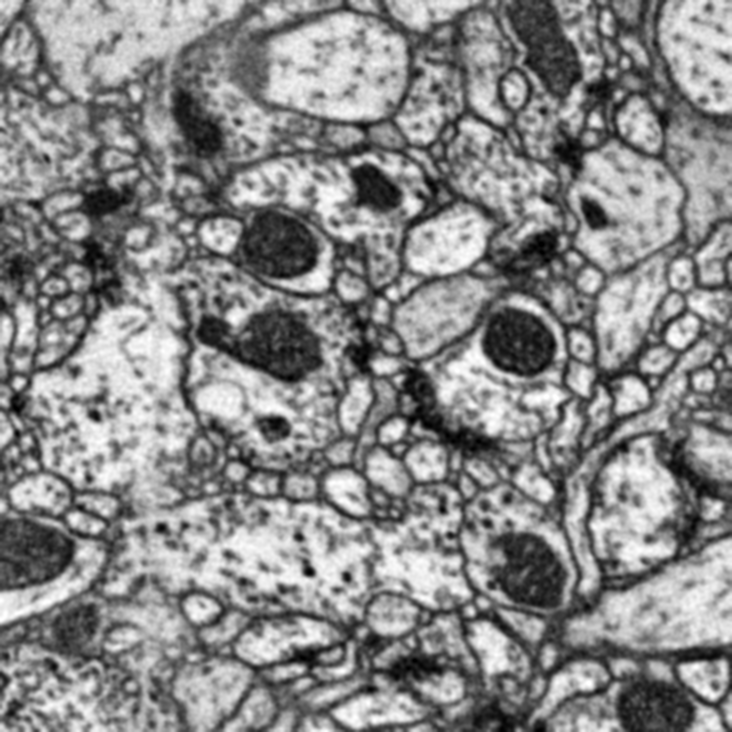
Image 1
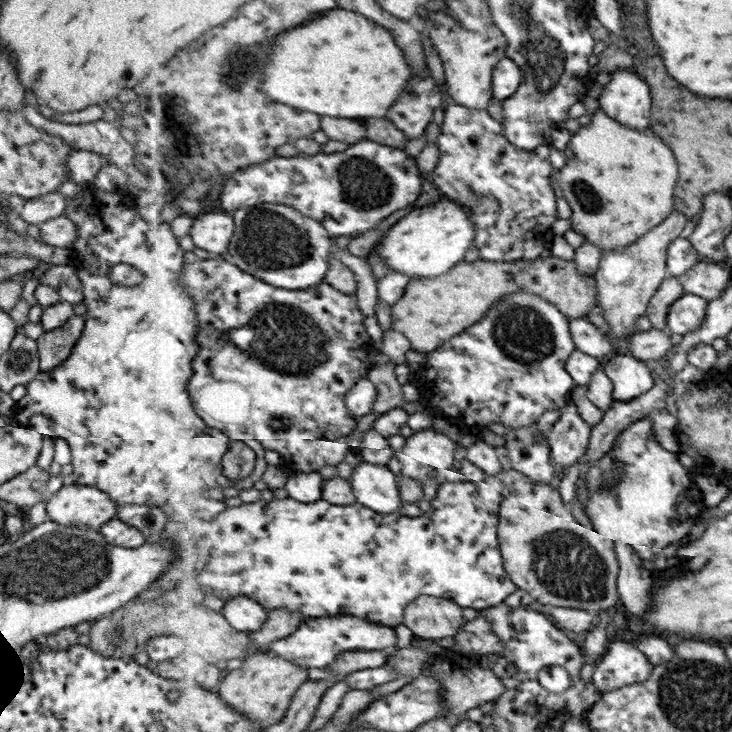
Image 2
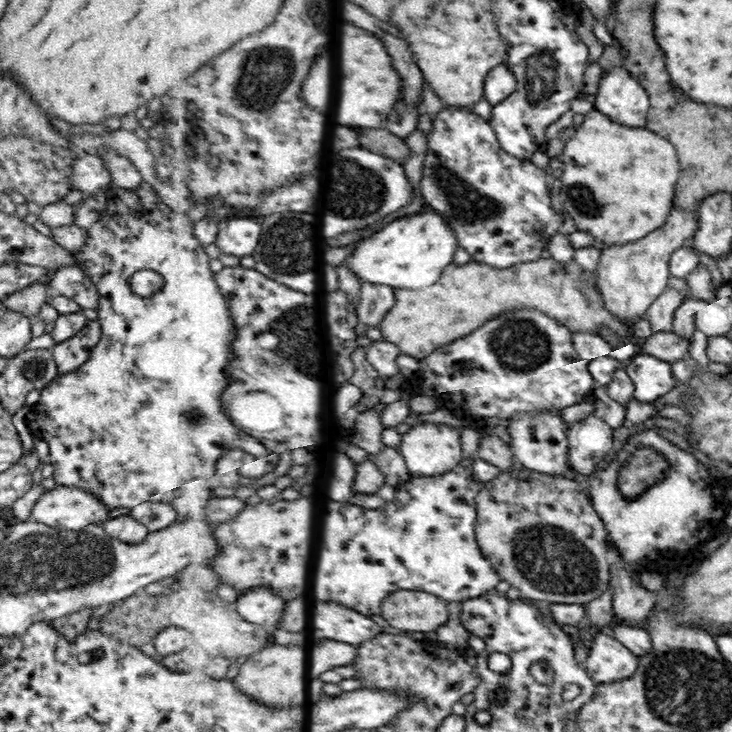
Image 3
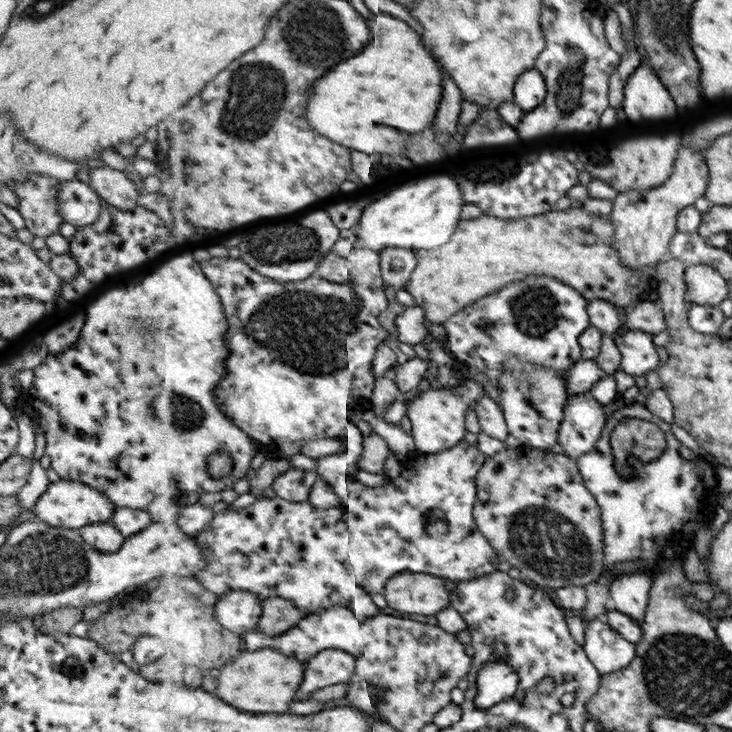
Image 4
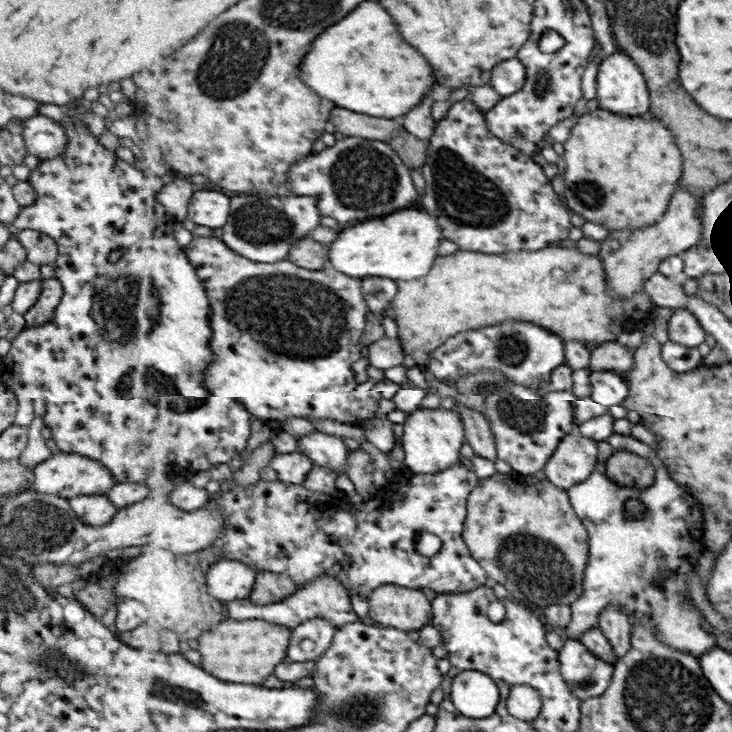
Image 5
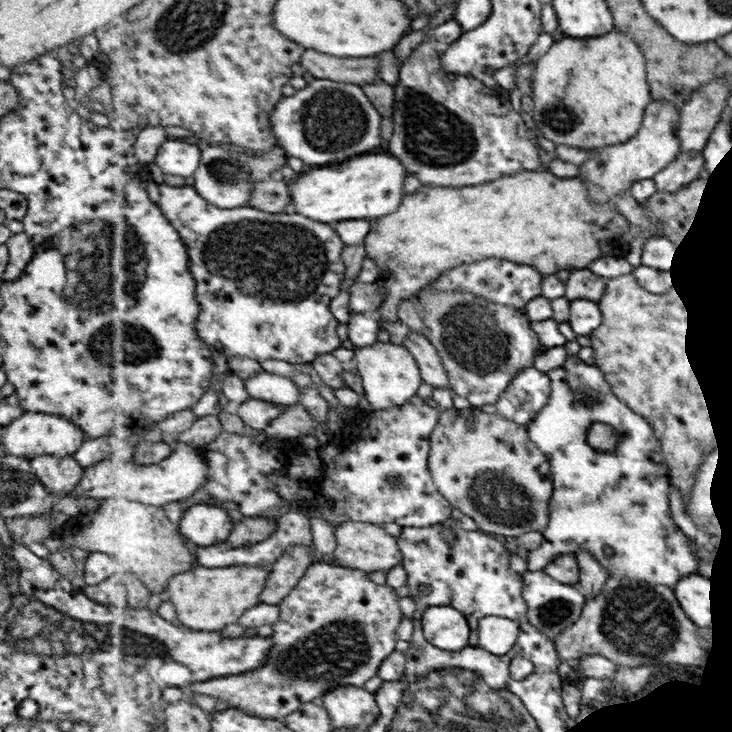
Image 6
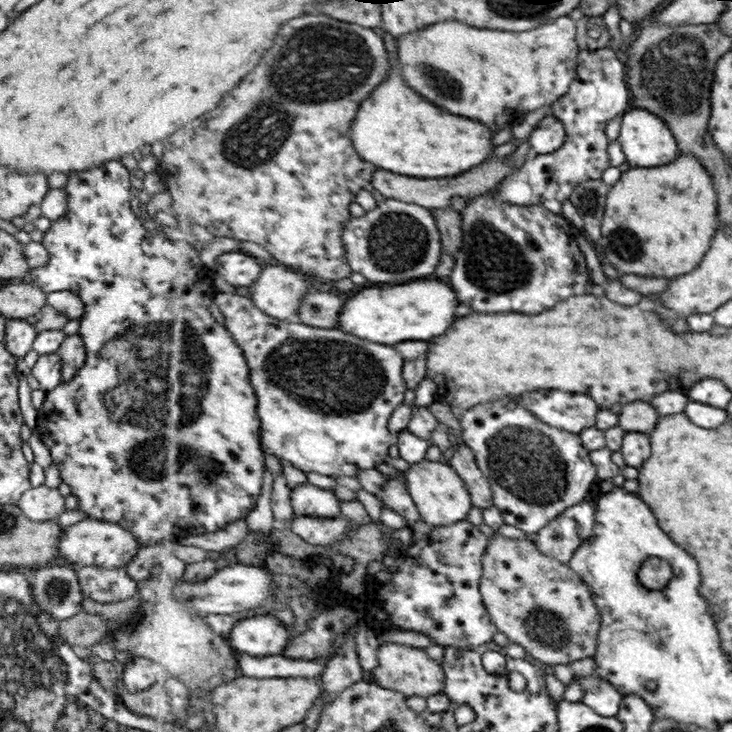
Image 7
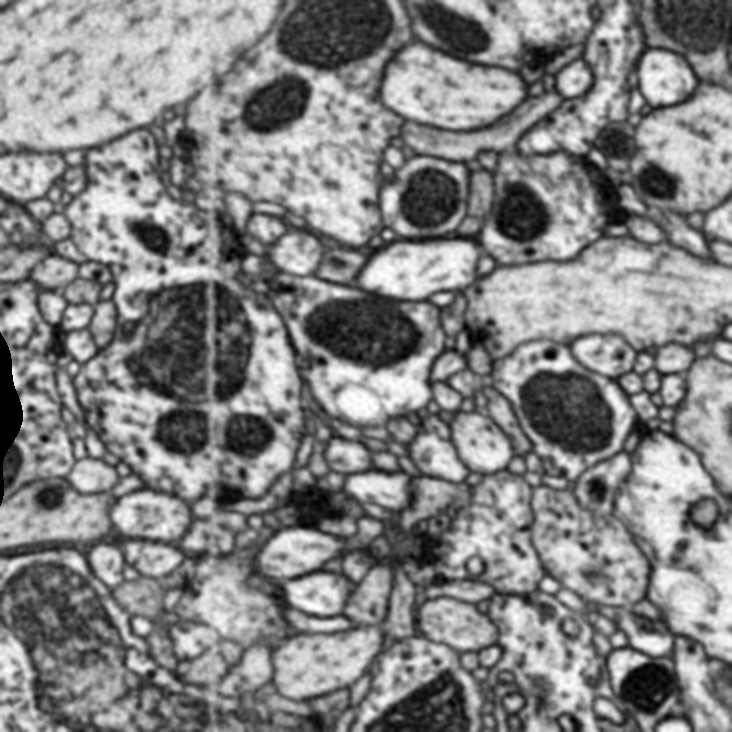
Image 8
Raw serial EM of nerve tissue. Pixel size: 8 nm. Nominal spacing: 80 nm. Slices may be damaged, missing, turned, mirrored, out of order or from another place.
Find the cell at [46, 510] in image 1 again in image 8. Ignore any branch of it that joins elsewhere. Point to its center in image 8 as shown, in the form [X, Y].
[145, 515]

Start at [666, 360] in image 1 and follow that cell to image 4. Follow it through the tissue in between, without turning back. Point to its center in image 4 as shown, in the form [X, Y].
[647, 317]

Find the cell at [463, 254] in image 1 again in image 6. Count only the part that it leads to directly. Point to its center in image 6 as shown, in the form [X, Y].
[369, 186]

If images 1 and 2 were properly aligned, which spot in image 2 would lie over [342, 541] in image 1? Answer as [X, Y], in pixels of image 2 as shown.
[379, 542]

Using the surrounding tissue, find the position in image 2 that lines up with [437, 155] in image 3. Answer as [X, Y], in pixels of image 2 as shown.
[447, 150]

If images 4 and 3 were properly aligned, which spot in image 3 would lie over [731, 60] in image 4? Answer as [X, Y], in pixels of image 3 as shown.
[702, 48]

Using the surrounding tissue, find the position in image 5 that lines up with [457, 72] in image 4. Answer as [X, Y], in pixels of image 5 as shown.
[438, 62]

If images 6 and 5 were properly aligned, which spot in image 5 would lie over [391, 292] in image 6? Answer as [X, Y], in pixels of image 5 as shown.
[413, 354]

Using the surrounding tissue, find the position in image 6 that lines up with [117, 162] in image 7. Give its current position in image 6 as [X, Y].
[50, 55]

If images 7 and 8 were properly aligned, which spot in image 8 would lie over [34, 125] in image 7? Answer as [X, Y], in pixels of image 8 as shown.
[56, 99]

